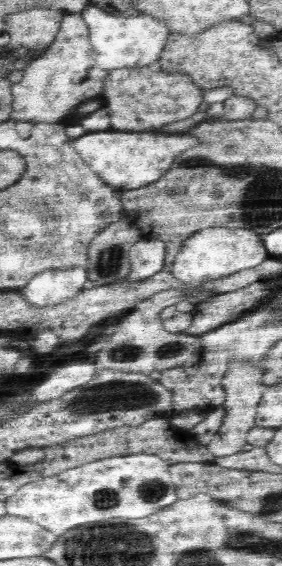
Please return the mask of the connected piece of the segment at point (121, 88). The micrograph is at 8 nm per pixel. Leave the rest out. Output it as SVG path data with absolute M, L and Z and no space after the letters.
M147 66L108 72L102 98L109 112L110 127L117 131L147 131L195 115L203 103L204 93L185 73L153 71Z

